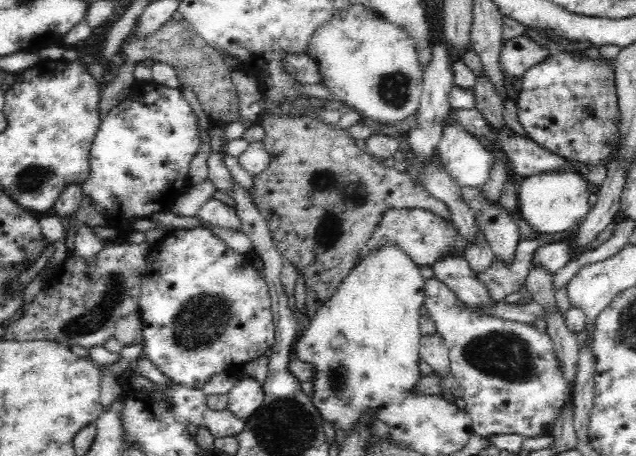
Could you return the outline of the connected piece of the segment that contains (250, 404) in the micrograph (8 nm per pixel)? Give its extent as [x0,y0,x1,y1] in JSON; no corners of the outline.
[227,377,264,419]

